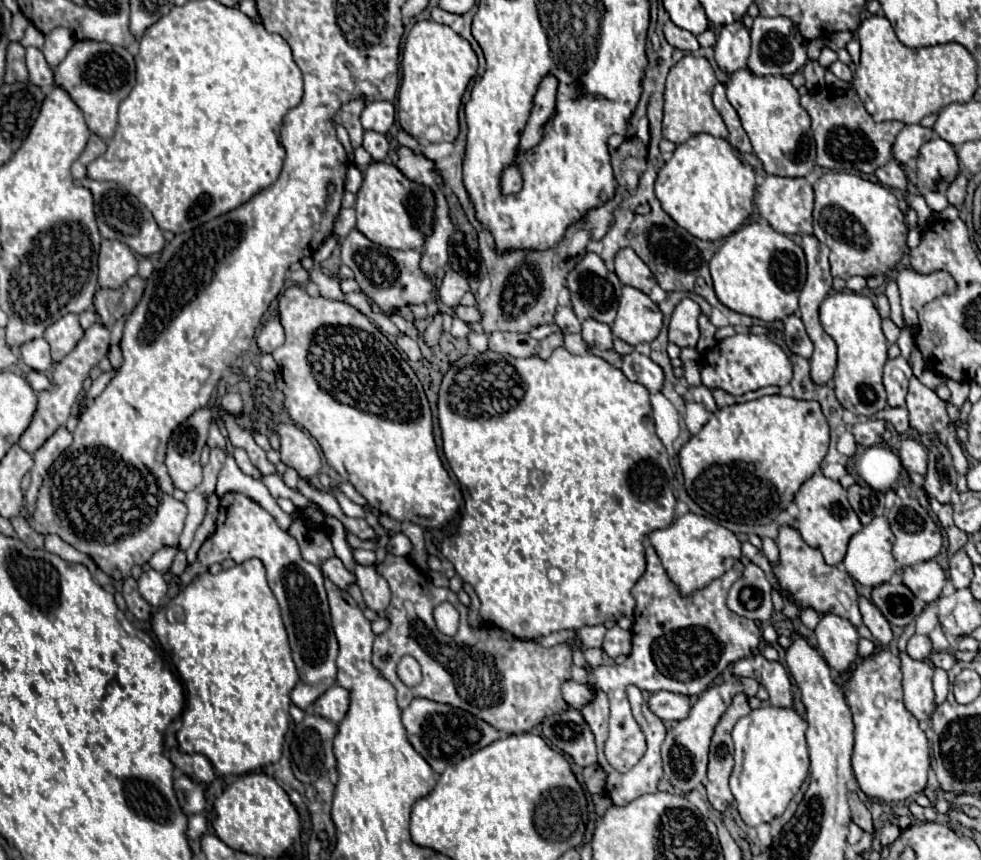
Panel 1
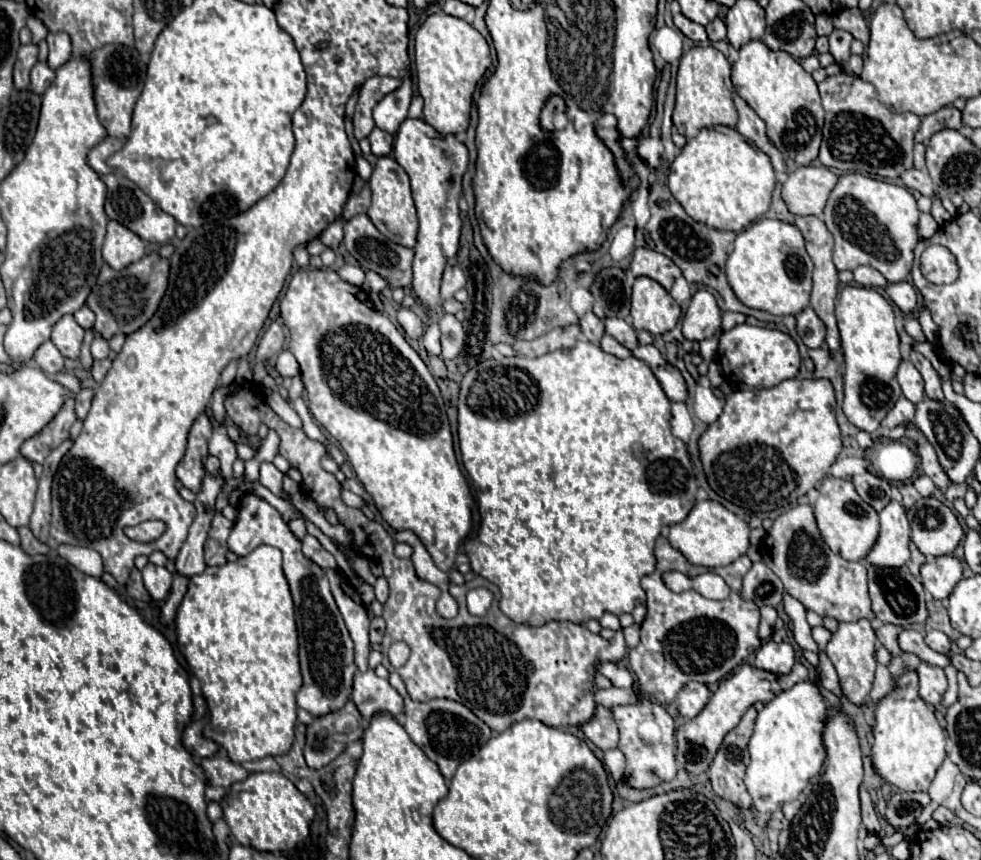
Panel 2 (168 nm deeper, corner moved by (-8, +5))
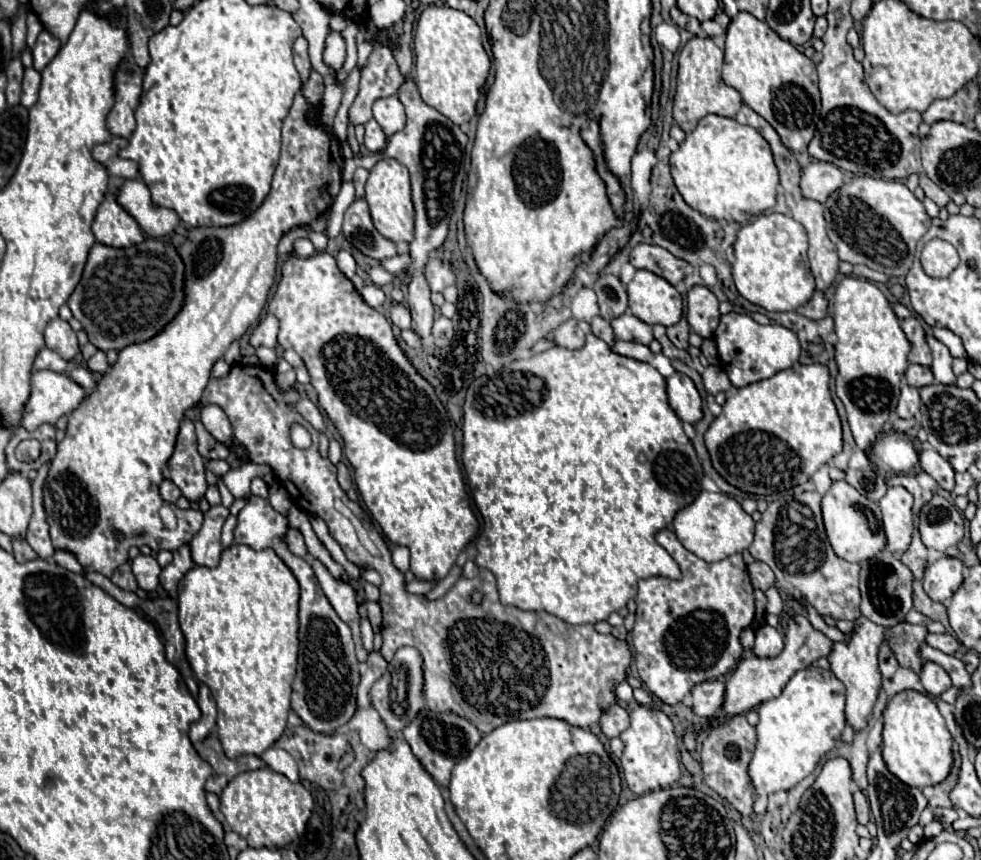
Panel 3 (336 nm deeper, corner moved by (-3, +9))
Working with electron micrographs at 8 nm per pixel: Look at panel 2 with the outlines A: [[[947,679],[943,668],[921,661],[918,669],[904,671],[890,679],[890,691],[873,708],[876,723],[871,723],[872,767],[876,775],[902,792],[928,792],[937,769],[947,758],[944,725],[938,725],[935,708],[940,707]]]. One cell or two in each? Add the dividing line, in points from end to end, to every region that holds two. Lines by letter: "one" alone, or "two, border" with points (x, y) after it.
A: two, border (916, 670), (918, 695), (926, 703), (935, 707)

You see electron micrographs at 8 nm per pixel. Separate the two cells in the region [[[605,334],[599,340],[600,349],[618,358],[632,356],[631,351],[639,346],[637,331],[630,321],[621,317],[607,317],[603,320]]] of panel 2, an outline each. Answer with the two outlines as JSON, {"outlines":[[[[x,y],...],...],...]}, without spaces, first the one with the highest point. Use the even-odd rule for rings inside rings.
{"outlines":[[[[607,317],[606,320],[603,320],[603,327],[605,328],[605,334],[612,336],[628,350],[632,351],[639,346],[637,331],[630,324],[630,321],[621,317]]],[[[604,334],[601,340],[599,340],[599,346],[605,353],[610,353],[622,359],[628,358],[633,354],[631,350],[622,346],[621,343],[618,343],[616,339],[613,339],[613,337],[608,334]]]]}

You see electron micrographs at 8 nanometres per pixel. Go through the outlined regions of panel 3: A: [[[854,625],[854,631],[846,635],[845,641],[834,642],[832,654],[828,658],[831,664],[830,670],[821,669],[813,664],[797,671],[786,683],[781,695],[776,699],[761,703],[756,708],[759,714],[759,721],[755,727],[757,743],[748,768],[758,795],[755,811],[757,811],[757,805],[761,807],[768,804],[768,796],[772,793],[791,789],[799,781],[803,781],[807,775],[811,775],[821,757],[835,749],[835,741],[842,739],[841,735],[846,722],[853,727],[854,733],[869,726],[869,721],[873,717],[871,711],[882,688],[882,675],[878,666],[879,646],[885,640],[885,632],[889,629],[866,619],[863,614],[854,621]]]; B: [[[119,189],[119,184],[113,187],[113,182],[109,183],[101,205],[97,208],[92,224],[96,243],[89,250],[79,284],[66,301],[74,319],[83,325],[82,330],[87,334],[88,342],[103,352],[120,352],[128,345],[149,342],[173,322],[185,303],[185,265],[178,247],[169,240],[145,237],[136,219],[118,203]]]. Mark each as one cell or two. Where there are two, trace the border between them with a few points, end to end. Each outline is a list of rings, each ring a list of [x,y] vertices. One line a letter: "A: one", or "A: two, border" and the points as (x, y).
A: two, border (831, 670), (845, 688), (843, 712), (846, 721)
B: two, border (145, 237), (137, 244), (126, 247), (116, 247), (103, 242), (96, 242)

